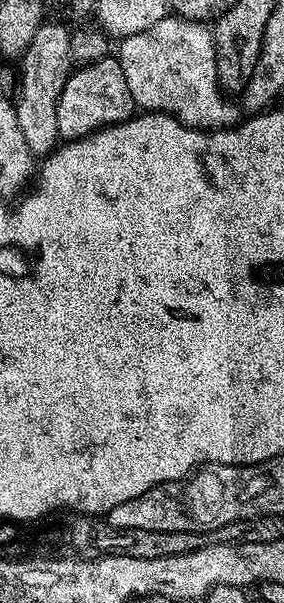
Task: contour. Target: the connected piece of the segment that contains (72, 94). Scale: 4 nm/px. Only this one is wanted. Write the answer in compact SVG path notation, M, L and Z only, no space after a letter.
M118 58L98 59L84 67L76 66L61 89L61 101L57 101L57 129L60 140L83 139L103 127L123 123L136 114L137 108L121 73Z

